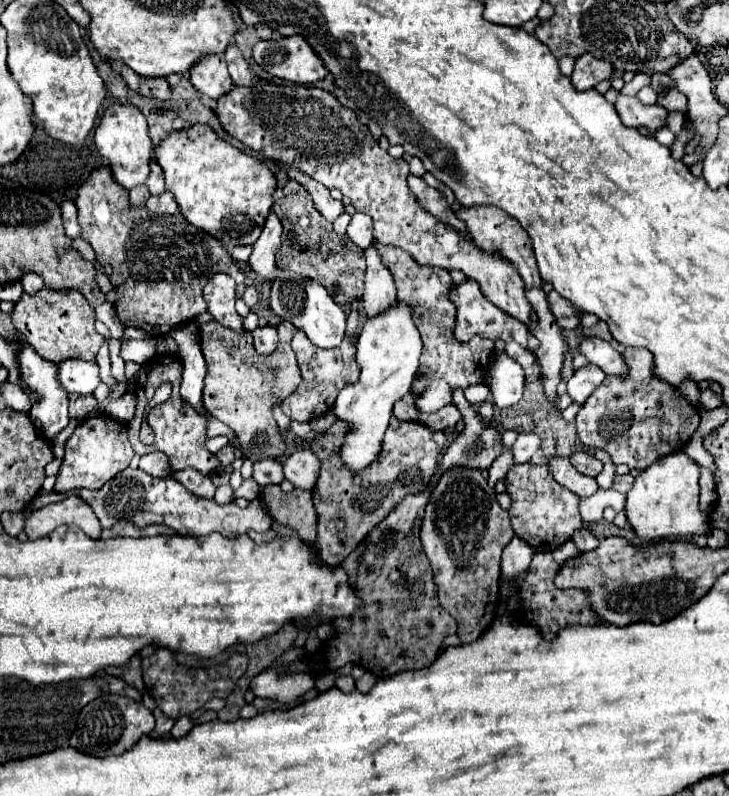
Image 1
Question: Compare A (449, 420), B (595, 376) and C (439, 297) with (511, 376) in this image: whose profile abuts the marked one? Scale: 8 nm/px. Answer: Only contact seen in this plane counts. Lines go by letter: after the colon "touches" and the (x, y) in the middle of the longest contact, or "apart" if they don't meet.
A: apart
B: apart
C: touches (487, 365)

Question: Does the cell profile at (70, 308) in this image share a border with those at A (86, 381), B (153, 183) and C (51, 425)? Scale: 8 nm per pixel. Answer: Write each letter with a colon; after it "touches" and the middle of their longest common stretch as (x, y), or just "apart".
A: touches (78, 359)
B: apart
C: touches (38, 352)

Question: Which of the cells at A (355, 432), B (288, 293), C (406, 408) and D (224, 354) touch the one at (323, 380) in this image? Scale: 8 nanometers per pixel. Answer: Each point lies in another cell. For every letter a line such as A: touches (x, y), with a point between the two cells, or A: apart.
A: touches (353, 381)
B: touches (317, 345)
C: apart
D: touches (297, 364)

